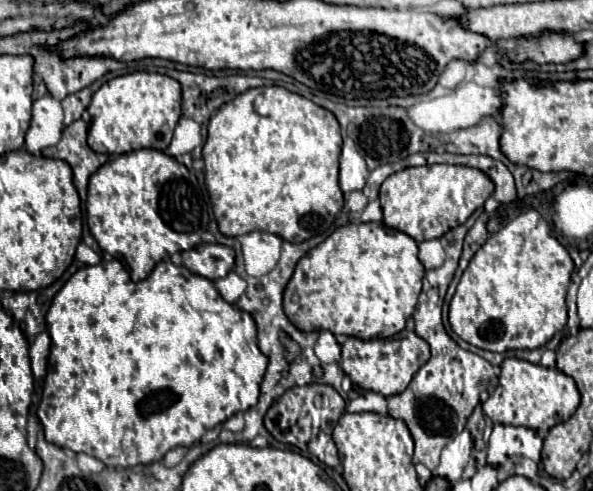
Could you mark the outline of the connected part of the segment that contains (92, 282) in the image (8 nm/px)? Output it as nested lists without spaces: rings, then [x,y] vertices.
[[[119,260],[99,262],[97,266],[83,266],[55,294],[51,308],[45,316],[45,322],[47,332],[51,336],[51,354],[43,388],[43,400],[37,412],[43,424],[45,440],[61,448],[69,448],[73,452],[85,452],[89,456],[95,456],[111,468],[133,468],[137,464],[147,466],[153,462],[161,462],[169,450],[177,446],[193,446],[209,430],[223,424],[233,414],[249,410],[251,406],[257,404],[259,386],[269,364],[267,356],[257,346],[257,328],[251,314],[225,302],[211,280],[199,278],[197,274],[191,274],[185,266],[175,266],[173,262],[159,262],[159,266],[155,266],[155,270],[143,282],[133,282]]]

